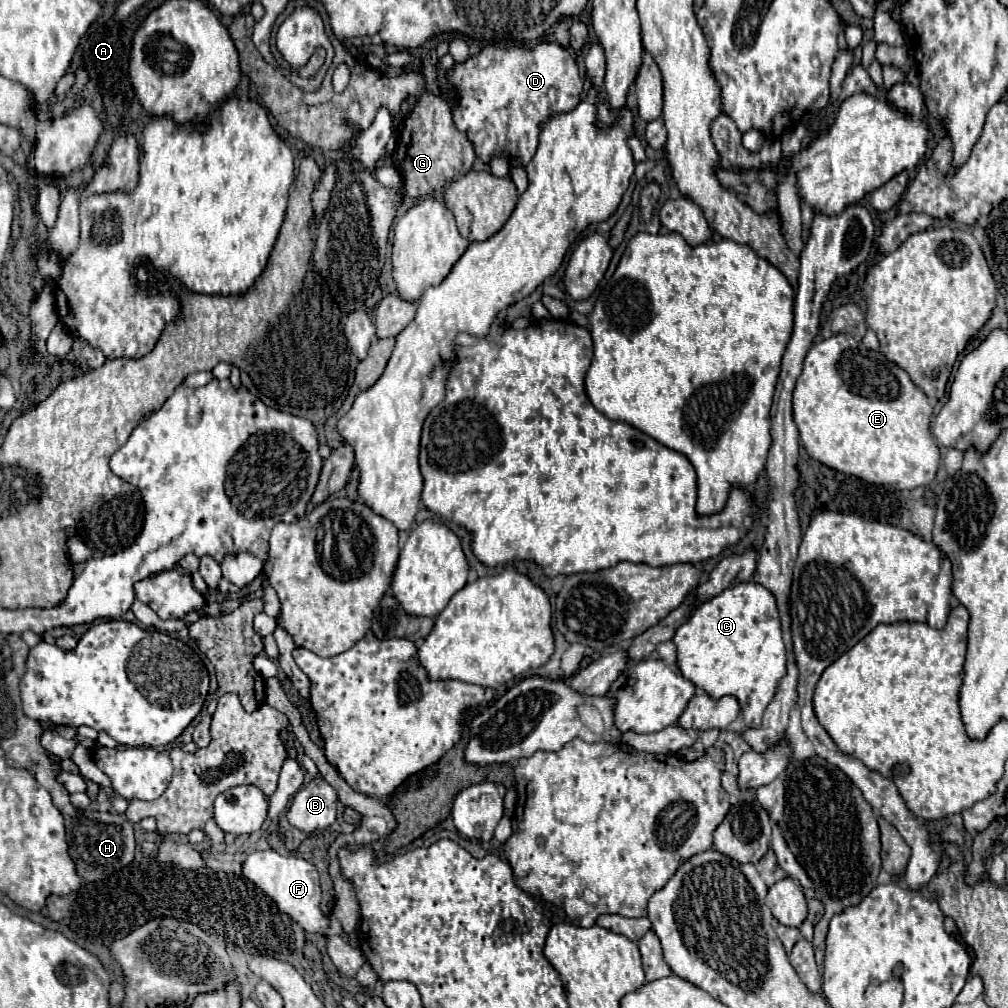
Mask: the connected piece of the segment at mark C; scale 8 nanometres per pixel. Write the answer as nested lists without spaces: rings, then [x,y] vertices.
[[[748,581],[724,589],[720,595],[700,603],[692,617],[678,627],[672,641],[678,649],[678,667],[688,681],[704,689],[712,699],[720,699],[724,695],[736,697],[740,703],[740,717],[744,719],[746,727],[758,729],[758,725],[762,725],[762,713],[774,699],[778,681],[786,675],[786,645],[780,629],[780,617],[774,595],[766,587]]]

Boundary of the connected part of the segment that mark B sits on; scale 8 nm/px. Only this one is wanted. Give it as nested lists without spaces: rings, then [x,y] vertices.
[[[312,779],[292,799],[288,821],[300,831],[312,833],[330,827],[336,821],[338,795],[324,779]]]

